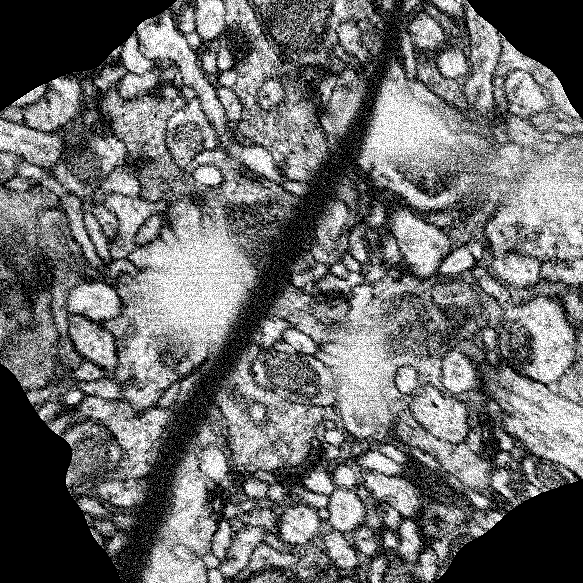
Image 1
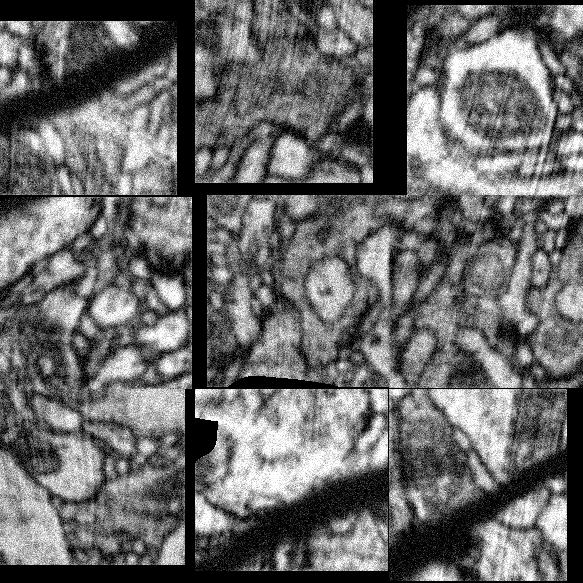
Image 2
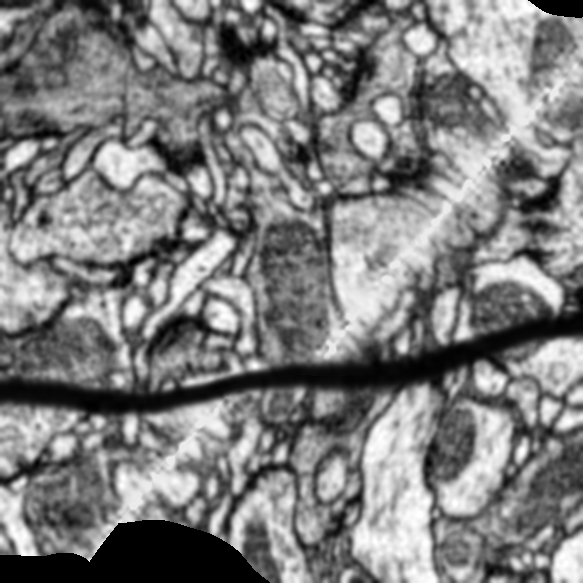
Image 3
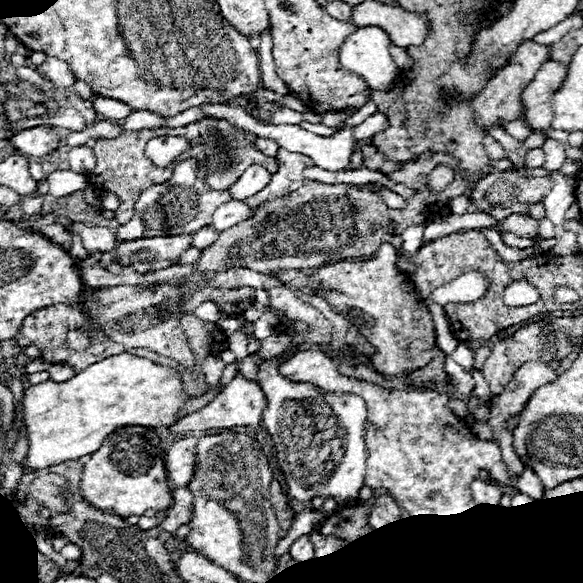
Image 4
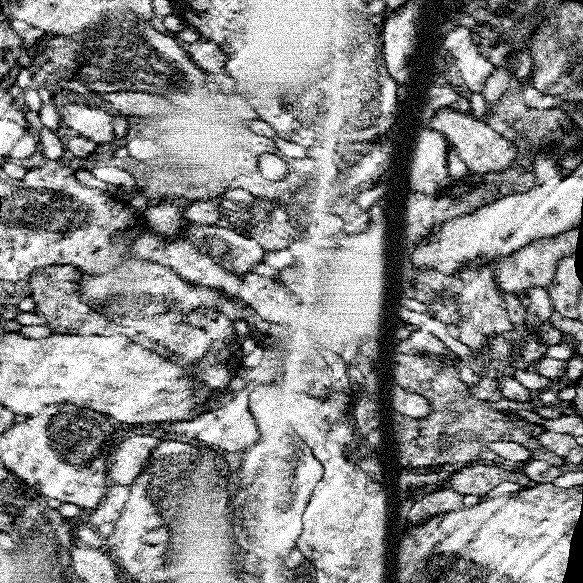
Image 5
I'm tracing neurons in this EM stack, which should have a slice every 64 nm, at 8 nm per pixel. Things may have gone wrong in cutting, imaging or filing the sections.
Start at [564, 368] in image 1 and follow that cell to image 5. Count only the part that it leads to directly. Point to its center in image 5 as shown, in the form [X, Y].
[59, 455]

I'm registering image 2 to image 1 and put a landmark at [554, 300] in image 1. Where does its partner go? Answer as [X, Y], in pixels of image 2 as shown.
[88, 450]

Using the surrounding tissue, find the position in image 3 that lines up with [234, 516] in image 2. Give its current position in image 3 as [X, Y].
[11, 336]

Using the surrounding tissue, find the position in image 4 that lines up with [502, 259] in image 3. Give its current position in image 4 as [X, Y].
[375, 409]

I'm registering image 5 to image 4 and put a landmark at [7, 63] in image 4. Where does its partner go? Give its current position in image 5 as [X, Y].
[143, 23]

